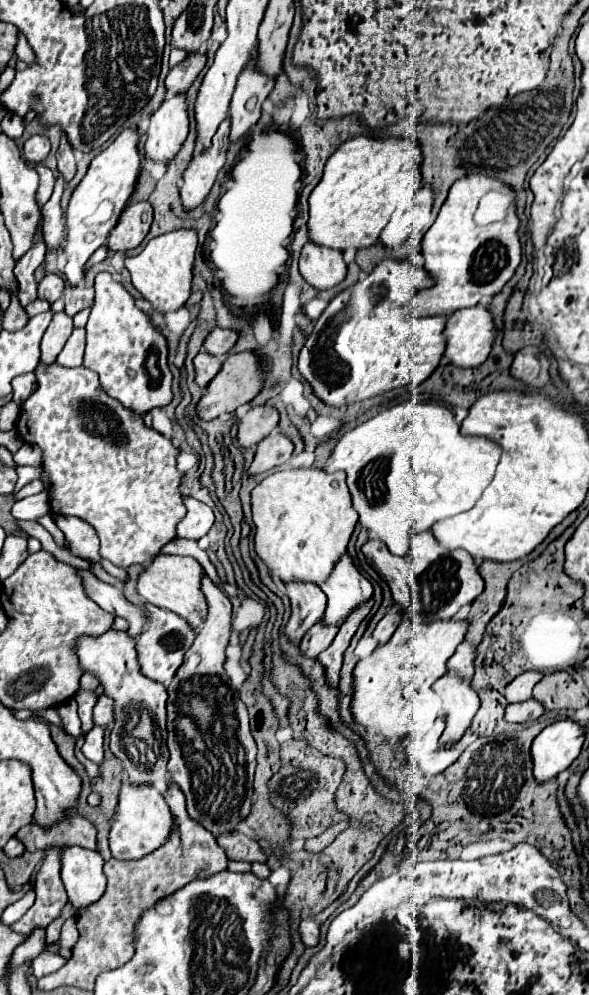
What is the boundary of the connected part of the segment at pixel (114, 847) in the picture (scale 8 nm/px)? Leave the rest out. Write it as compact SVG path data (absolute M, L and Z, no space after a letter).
M123 780L119 788L119 806L117 806L117 812L111 820L111 828L107 834L109 850L113 858L133 860L133 858L145 856L147 852L153 852L155 848L159 848L159 844L163 844L169 830L171 830L171 812L163 796L155 790L155 786L153 784L131 784Z

